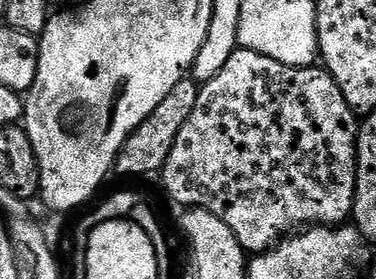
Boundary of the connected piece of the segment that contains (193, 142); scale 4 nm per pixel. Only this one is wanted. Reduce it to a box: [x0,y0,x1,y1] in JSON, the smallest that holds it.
[162,49,358,252]

